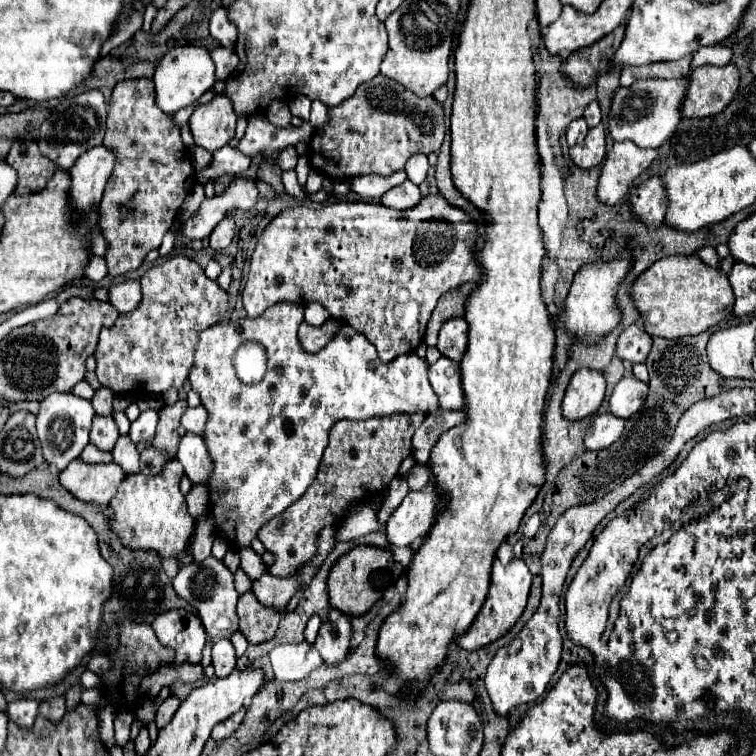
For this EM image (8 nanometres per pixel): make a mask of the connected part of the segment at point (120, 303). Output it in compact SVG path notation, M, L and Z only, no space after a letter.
M126 280L120 284L112 284L108 288L108 302L118 312L132 312L140 304L140 282L138 280Z

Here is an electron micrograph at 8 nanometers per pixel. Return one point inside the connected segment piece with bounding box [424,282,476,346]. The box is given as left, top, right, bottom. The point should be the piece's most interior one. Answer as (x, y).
(451, 305)

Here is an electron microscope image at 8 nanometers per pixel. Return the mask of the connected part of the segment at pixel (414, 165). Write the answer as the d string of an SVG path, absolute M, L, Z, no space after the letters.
M416 154L406 162L408 180L412 180L414 184L422 184L422 180L426 178L426 172L428 172L428 160L422 154Z

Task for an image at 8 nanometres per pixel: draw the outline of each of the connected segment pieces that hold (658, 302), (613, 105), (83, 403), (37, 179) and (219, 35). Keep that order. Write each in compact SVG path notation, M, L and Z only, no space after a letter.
M666 256L646 268L632 286L630 292L644 330L650 336L660 338L682 338L688 334L700 334L720 322L732 318L734 292L728 276L718 268L710 268L692 256Z
M688 78L678 80L638 80L634 86L618 88L610 102L608 114L608 132L614 142L632 140L640 148L660 148L660 144L674 134L682 114L680 106L684 102L684 92L688 86Z
M56 392L44 398L36 414L36 428L38 428L38 438L42 444L44 462L56 466L56 470L62 472L74 458L80 458L84 446L88 444L92 416L94 416L94 408L90 400L78 398L72 392Z
M18 140L12 144L6 164L18 172L18 184L14 194L32 194L46 186L50 176L56 172L56 164L40 154L36 142Z
M216 8L216 10L212 12L212 16L210 16L210 36L212 36L214 40L218 40L222 46L234 48L238 30L234 28L234 24L230 24L230 20L228 20L228 16L226 16L226 10Z

